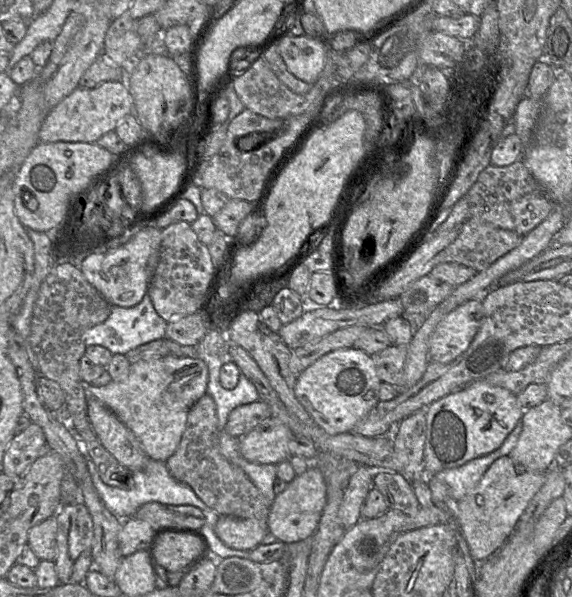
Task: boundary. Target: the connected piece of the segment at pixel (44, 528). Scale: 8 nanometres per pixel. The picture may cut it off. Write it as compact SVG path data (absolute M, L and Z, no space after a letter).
M55 515L43 520L28 533L27 546L40 561L55 561L57 520Z

